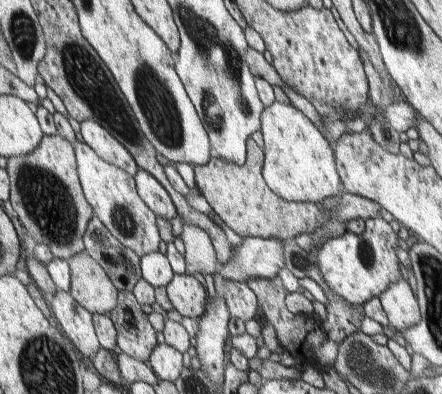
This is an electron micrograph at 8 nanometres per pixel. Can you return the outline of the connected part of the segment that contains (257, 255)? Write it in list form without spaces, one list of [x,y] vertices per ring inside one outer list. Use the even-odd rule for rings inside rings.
[[[262,237],[244,238],[242,244],[237,246],[233,258],[226,264],[220,264],[214,279],[224,277],[235,281],[248,282],[250,279],[267,278],[275,279],[279,272],[286,268],[286,253],[284,241],[279,238],[263,239]]]

